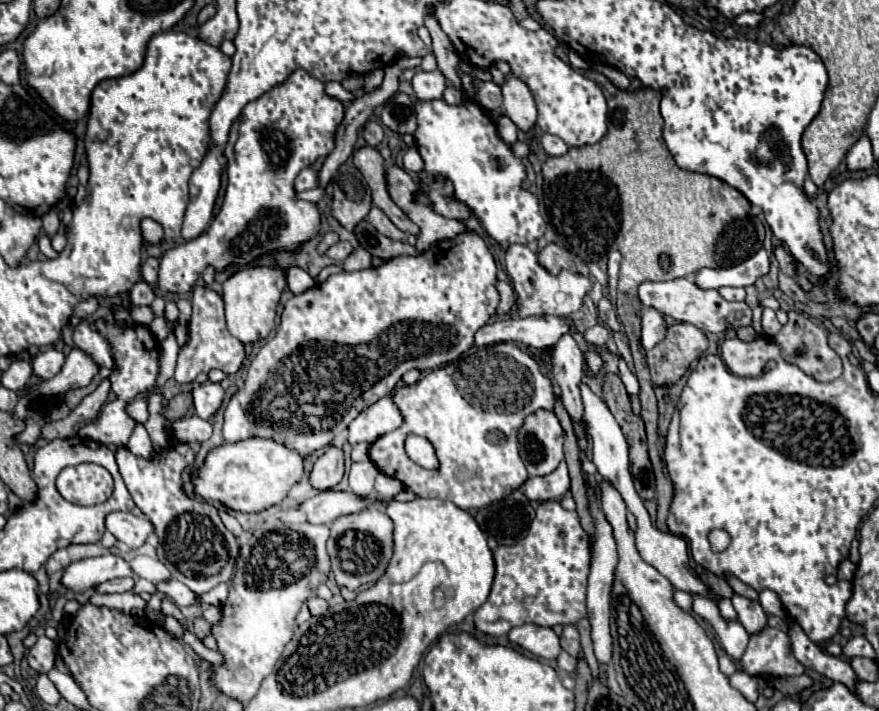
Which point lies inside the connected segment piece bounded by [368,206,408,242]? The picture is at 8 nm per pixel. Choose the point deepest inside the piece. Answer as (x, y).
(377, 218)

